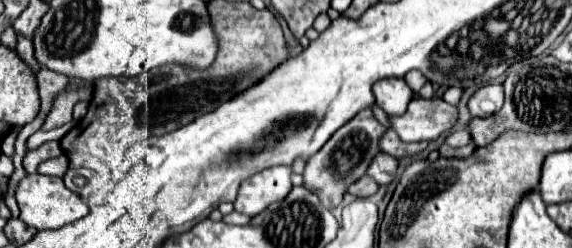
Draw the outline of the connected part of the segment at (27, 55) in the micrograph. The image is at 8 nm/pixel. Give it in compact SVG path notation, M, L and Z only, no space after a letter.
M18 37L18 45L16 45L16 53L22 57L24 63L28 63L28 67L32 69L34 75L40 73L42 67L38 67L38 63L34 63L34 47L32 47L32 41L30 39L24 39L24 37Z

